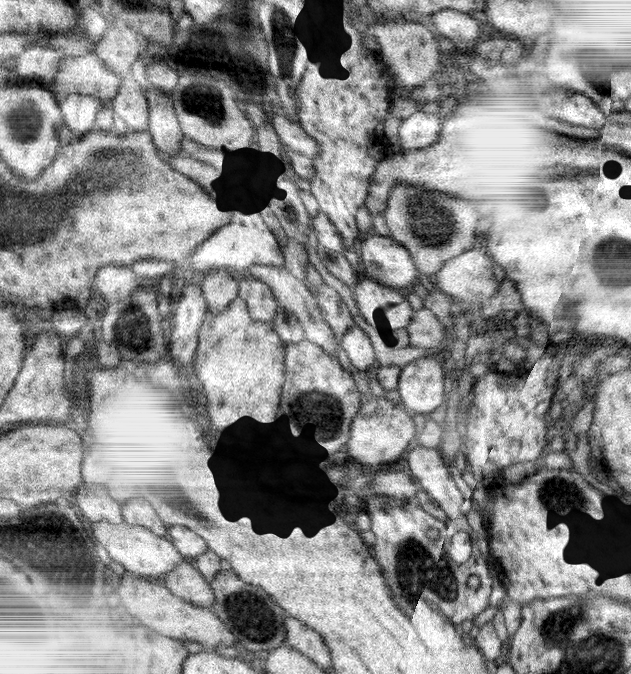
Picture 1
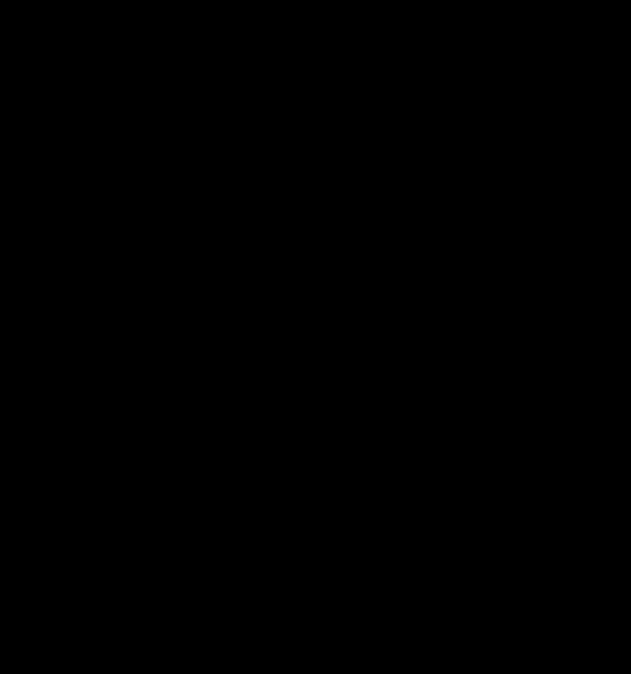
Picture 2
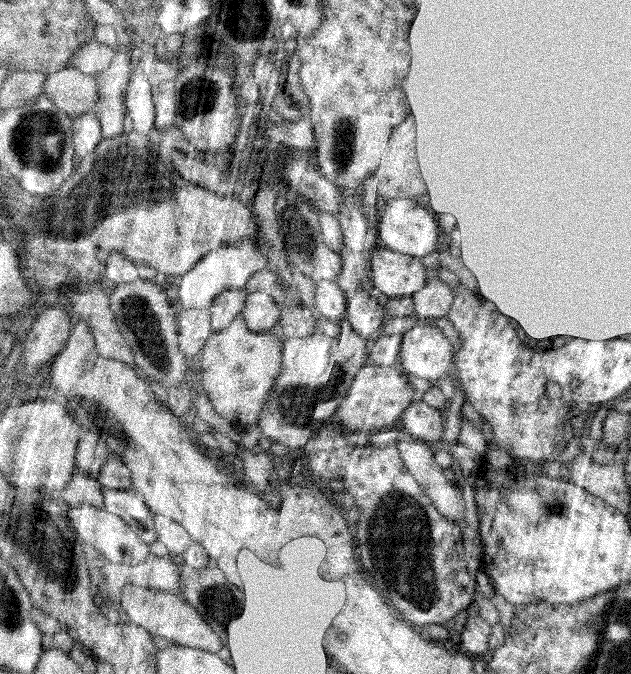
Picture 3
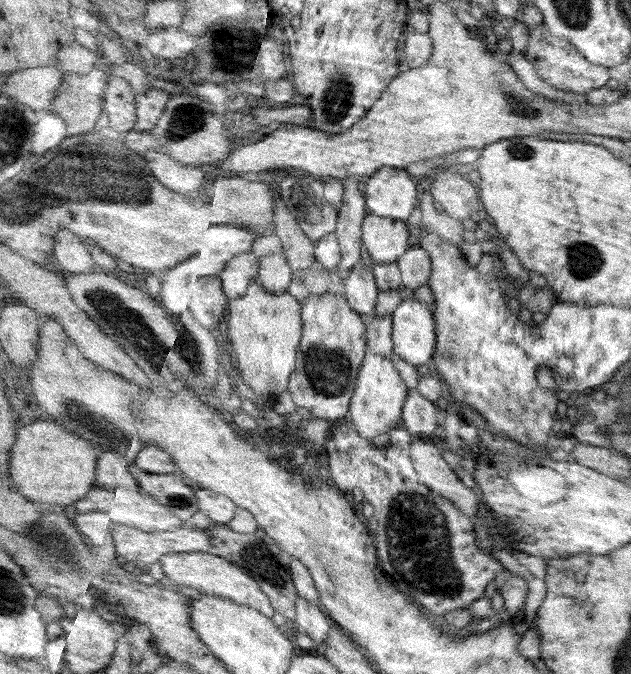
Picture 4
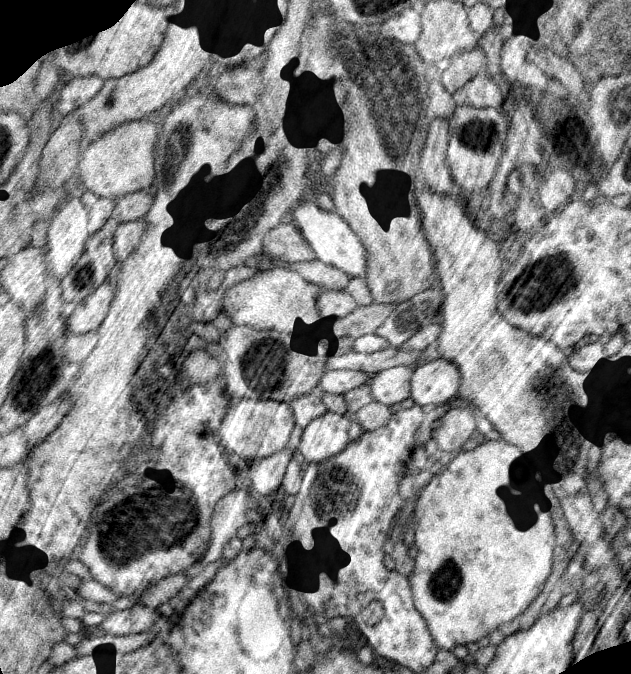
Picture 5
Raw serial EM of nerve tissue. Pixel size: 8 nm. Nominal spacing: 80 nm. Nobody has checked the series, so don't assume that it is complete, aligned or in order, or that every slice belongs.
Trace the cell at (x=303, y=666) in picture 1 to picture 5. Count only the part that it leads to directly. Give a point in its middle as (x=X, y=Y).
(x=7, y=452)

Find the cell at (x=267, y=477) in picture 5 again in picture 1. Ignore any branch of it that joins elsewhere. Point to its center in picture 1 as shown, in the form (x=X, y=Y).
(x=429, y=466)

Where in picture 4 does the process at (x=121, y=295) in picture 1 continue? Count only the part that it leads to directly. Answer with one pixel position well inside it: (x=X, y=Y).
(x=72, y=257)

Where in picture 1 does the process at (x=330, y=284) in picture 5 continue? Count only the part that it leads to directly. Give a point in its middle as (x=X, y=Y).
(x=222, y=291)

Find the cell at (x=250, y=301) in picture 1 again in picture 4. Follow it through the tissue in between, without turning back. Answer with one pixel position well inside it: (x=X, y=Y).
(x=276, y=274)

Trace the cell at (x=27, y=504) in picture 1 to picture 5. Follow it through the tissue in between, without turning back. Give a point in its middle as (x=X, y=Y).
(x=120, y=164)

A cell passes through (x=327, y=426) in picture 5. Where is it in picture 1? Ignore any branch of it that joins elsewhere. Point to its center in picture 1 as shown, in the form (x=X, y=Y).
(x=421, y=387)

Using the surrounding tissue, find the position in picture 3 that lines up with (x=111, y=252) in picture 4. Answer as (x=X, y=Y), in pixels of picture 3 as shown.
(x=149, y=260)

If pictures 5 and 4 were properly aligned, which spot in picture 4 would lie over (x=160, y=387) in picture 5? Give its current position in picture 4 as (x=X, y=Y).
(x=310, y=472)

